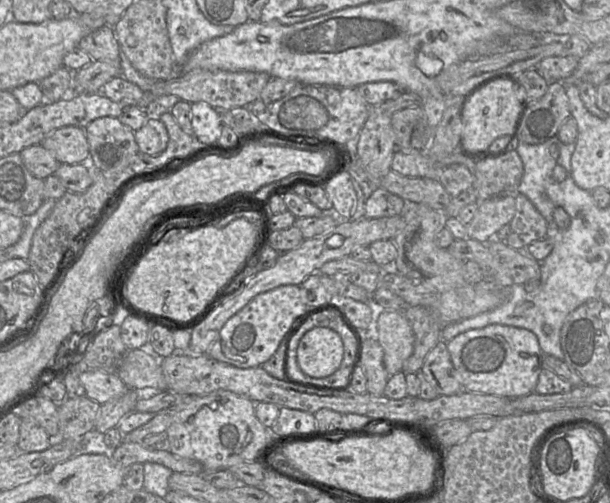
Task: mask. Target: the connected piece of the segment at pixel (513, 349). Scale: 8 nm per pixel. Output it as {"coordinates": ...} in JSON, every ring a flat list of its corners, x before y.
{"coordinates":[[500,324,460,333,447,342,447,349,465,391,511,399,534,392,544,356,533,332]]}

